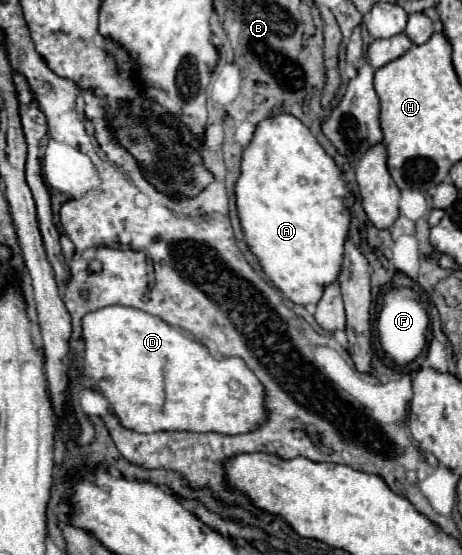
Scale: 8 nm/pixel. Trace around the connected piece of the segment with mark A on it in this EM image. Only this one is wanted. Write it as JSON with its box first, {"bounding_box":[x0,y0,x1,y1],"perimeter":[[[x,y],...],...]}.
{"bounding_box":[235,113,353,305],"perimeter":[[[281,113],[257,125],[251,143],[243,151],[235,197],[247,247],[269,281],[297,305],[317,303],[323,289],[333,283],[341,271],[343,245],[349,231],[349,201],[353,201],[353,195],[335,161],[323,151],[313,133],[297,117]]]}

